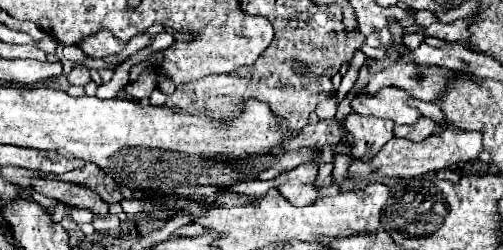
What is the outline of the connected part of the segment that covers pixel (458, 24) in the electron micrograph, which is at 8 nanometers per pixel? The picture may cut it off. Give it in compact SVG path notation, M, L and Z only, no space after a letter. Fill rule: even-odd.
M462 18L462 20L450 22L450 24L436 22L436 24L432 24L424 30L424 36L442 38L442 40L448 40L448 42L466 42L470 38L470 20Z

